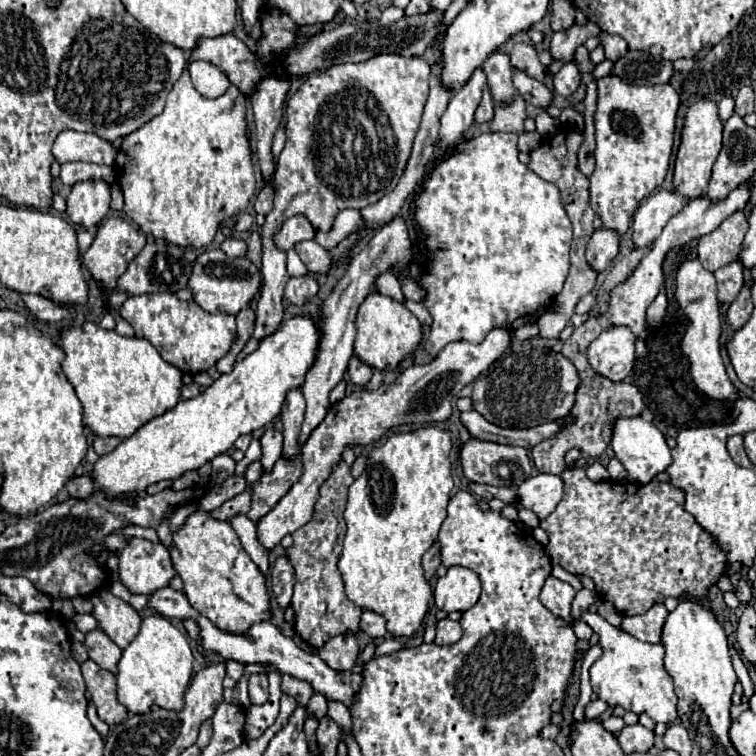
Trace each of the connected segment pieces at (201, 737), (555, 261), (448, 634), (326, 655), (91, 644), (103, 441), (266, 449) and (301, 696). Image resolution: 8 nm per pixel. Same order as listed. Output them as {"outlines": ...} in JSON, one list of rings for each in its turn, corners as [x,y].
{"outlines":[[[[206,720],[206,722],[204,722],[202,726],[200,726],[200,734],[198,734],[198,740],[196,740],[196,746],[200,746],[200,748],[208,746],[210,738],[212,738],[212,722],[210,722],[210,720]]],[[[486,132],[480,134],[472,140],[464,140],[462,144],[456,146],[456,150],[448,156],[444,156],[432,170],[432,174],[428,176],[428,180],[424,182],[424,190],[418,194],[416,202],[414,202],[414,220],[418,224],[418,228],[424,234],[424,244],[426,244],[426,260],[428,266],[422,268],[422,276],[418,278],[418,286],[426,292],[422,304],[426,306],[426,310],[432,316],[432,326],[430,326],[430,338],[426,342],[426,352],[436,358],[436,354],[450,342],[456,340],[468,340],[474,344],[480,344],[486,334],[494,328],[504,328],[504,330],[516,330],[520,326],[532,324],[538,320],[538,316],[550,308],[550,304],[554,302],[554,298],[560,294],[570,262],[568,262],[568,250],[572,241],[572,224],[562,208],[560,202],[560,192],[554,184],[542,180],[540,176],[536,176],[526,164],[522,164],[518,160],[518,148],[516,148],[518,136],[516,134],[496,134],[496,132]]],[[[448,618],[440,620],[438,626],[436,626],[436,644],[454,644],[458,642],[462,636],[462,628],[460,628],[460,622],[452,622]]],[[[336,636],[330,638],[324,648],[318,650],[318,656],[338,674],[350,674],[352,666],[358,660],[358,652],[360,650],[354,636]]],[[[92,630],[86,634],[86,640],[84,640],[84,646],[88,650],[88,656],[90,660],[94,660],[100,668],[116,674],[116,664],[122,656],[122,650],[102,632],[102,630]]],[[[112,436],[112,438],[96,438],[96,440],[94,440],[94,450],[96,450],[98,456],[102,456],[102,454],[112,452],[120,442],[122,442],[122,440],[116,438],[116,436]]],[[[266,428],[260,438],[260,444],[262,444],[262,458],[260,458],[262,470],[270,472],[274,462],[282,454],[282,432],[278,432],[274,428]]],[[[282,676],[282,692],[286,692],[286,694],[290,694],[300,706],[308,706],[308,700],[312,698],[312,694],[314,694],[314,690],[312,690],[312,686],[308,686],[308,682],[304,682],[304,680],[296,680],[296,678],[292,678],[292,676]]]]}

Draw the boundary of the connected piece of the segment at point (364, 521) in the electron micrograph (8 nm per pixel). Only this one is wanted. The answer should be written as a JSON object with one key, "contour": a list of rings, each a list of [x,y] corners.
{"contour":[[[436,426],[418,428],[406,434],[390,434],[386,442],[374,446],[366,460],[366,470],[348,488],[348,502],[344,510],[348,530],[338,562],[346,582],[346,594],[362,610],[374,610],[382,614],[388,620],[388,632],[394,636],[412,636],[422,624],[432,598],[432,590],[424,578],[420,560],[422,554],[436,542],[440,526],[446,518],[446,504],[454,486],[450,450],[450,434]]]}

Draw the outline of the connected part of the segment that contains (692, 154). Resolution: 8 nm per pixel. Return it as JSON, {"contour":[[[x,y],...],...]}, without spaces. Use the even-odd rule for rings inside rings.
{"contour":[[[704,98],[700,102],[694,102],[684,116],[682,142],[680,142],[676,164],[674,164],[674,188],[678,194],[686,194],[688,198],[700,198],[706,192],[706,186],[712,174],[712,166],[720,154],[724,122],[716,114],[716,110],[718,110],[716,102]]]}

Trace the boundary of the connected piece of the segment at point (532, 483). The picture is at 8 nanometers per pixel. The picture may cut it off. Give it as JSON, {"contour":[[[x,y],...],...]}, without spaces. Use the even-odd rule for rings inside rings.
{"contour":[[[536,474],[518,486],[518,506],[532,510],[544,520],[558,506],[564,482],[556,474]]]}

